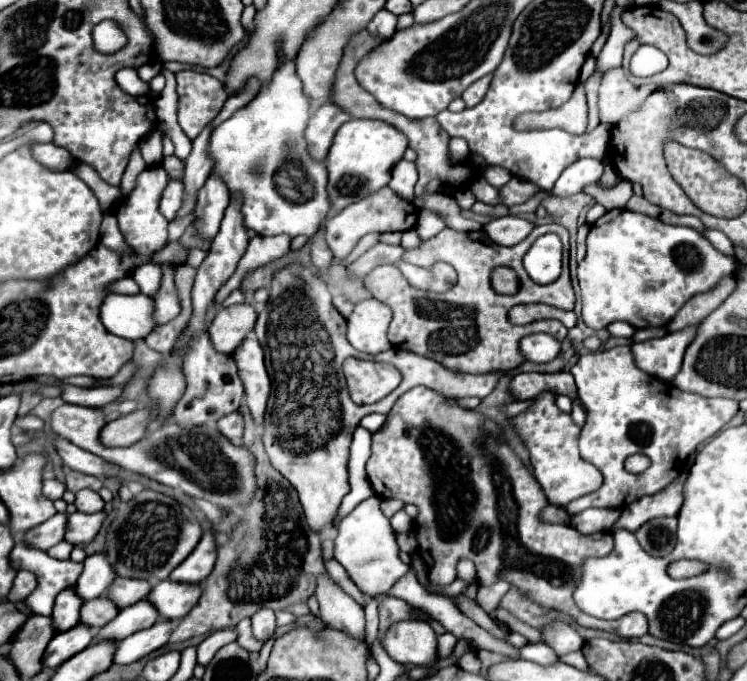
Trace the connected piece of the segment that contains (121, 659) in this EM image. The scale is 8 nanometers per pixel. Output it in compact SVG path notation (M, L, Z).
M159 618L151 628L139 630L137 634L131 634L129 638L117 642L117 652L115 652L115 662L117 664L131 664L161 646L169 642L169 636L175 628L175 622L167 618Z

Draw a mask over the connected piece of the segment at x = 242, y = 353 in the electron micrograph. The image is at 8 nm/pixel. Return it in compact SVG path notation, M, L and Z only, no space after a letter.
M247 338L235 350L235 362L239 368L239 378L245 384L245 404L249 406L253 420L263 426L263 416L271 392L271 378L265 370L259 342L255 338Z

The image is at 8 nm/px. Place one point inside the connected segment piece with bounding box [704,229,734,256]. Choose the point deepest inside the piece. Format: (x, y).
(718, 239)

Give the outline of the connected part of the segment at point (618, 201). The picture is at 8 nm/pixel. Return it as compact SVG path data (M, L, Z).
M621 180L619 184L613 188L603 188L599 182L587 184L587 186L583 188L583 192L589 194L597 204L605 206L607 210L613 210L613 208L625 208L627 200L633 196L631 182L627 180Z

